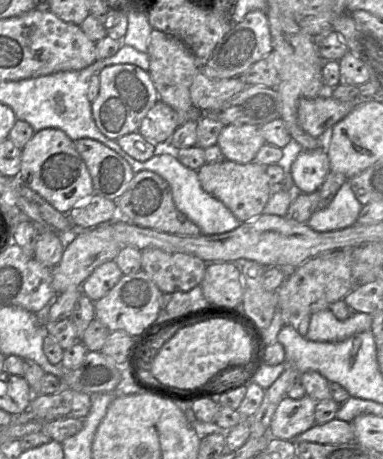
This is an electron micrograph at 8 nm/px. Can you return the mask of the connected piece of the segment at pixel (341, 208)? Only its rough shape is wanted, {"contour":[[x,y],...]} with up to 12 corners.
{"contour":[[347,180],[308,225],[317,232],[348,228],[362,207]]}

